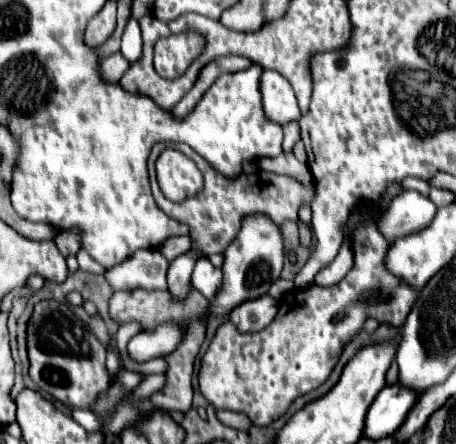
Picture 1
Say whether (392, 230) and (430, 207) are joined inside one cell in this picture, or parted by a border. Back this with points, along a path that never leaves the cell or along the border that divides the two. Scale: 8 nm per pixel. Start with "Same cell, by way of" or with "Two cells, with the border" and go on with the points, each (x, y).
Same cell, by way of (402, 209)

